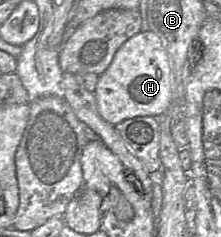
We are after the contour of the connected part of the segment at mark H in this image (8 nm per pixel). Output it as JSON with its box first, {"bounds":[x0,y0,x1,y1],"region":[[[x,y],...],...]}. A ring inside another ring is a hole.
{"bounds":[94,30,171,126],"region":[[[148,30],[139,32],[124,42],[115,52],[107,69],[98,76],[94,96],[99,115],[113,126],[129,118],[158,117],[164,113],[171,105],[171,69],[161,39]]]}

